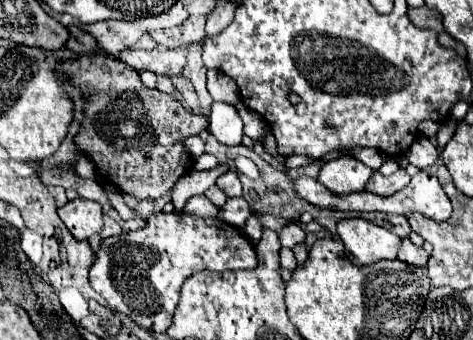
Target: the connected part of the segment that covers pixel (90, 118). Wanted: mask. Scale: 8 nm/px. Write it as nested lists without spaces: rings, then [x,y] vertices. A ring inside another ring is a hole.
[[[81,55],[77,61],[61,63],[55,57],[47,57],[47,61],[59,75],[69,75],[91,97],[91,107],[85,107],[85,119],[75,145],[93,159],[99,177],[115,185],[123,195],[159,199],[193,167],[193,157],[185,151],[183,141],[207,129],[209,121],[203,115],[187,111],[169,93],[147,89],[139,73],[121,59]]]

